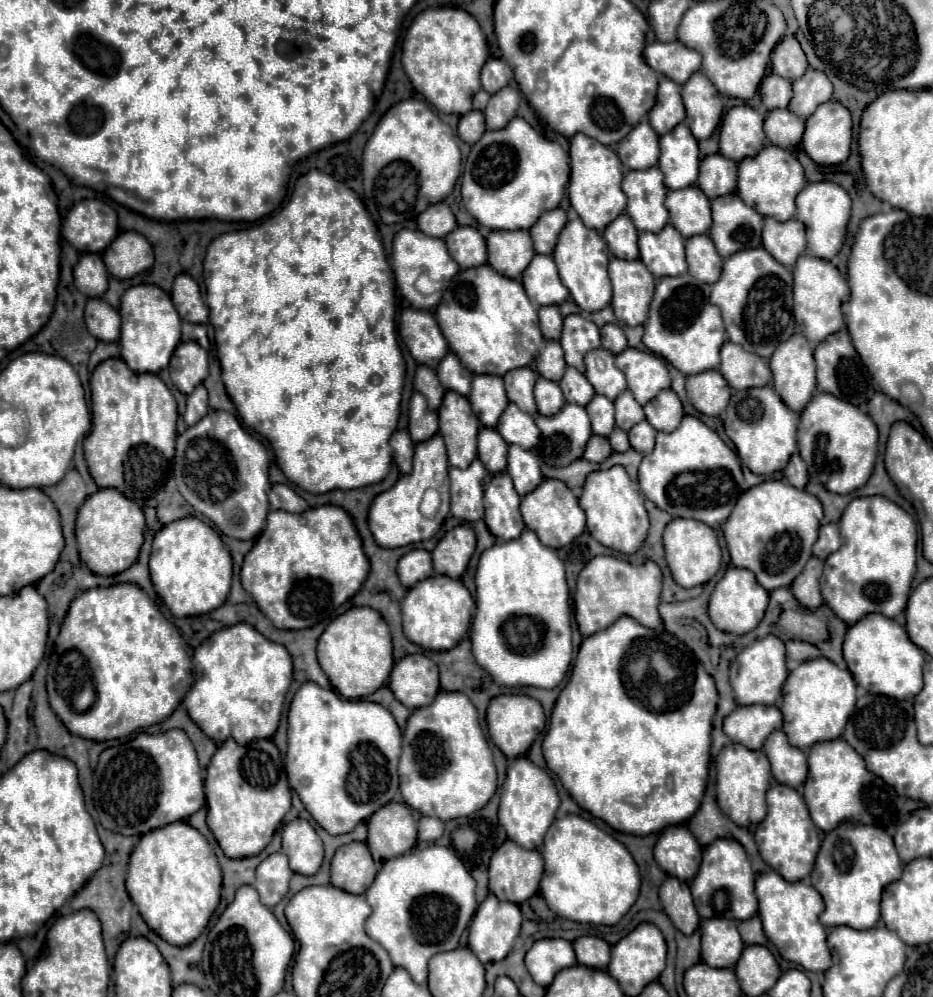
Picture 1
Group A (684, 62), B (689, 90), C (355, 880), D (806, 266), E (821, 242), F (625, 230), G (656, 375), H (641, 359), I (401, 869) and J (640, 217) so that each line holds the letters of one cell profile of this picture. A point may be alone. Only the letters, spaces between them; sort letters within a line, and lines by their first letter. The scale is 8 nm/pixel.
A
B
C
D
E
F
G H
I
J

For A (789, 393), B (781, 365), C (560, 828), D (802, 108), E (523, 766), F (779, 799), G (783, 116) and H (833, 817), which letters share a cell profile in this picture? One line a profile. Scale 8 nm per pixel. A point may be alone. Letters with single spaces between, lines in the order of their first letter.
A B
C
D
E
F
G
H

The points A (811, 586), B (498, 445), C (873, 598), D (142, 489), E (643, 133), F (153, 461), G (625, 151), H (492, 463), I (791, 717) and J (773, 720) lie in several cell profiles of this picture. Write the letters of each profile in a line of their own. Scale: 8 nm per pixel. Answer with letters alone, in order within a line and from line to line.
A
B H
C
D F
E G
I
J

